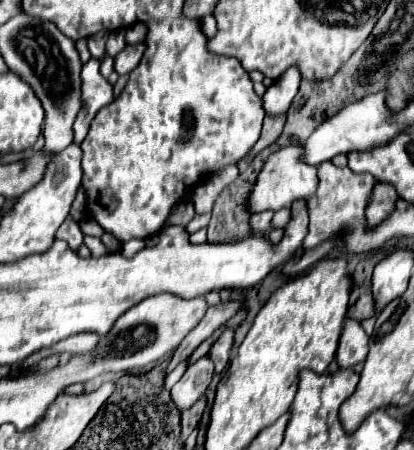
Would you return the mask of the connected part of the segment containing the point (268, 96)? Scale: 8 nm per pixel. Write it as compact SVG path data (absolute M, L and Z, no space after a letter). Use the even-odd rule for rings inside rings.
M286 69L286 73L282 73L282 77L278 77L272 87L266 89L264 93L264 109L268 115L278 115L278 113L286 113L298 87L300 87L300 73L298 69Z

